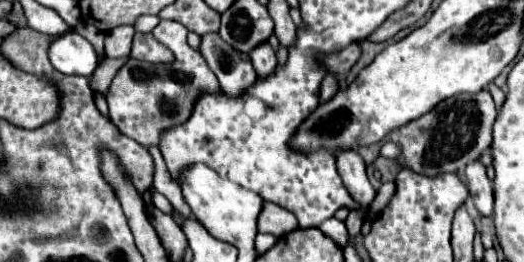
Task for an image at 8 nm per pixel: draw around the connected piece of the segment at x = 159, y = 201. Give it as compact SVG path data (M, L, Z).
M151 187L149 191L153 193L153 205L155 205L157 209L161 209L161 211L163 211L163 213L167 213L167 215L175 215L175 209L173 209L173 205L169 203L169 199L167 199L165 195L157 193L153 187Z

